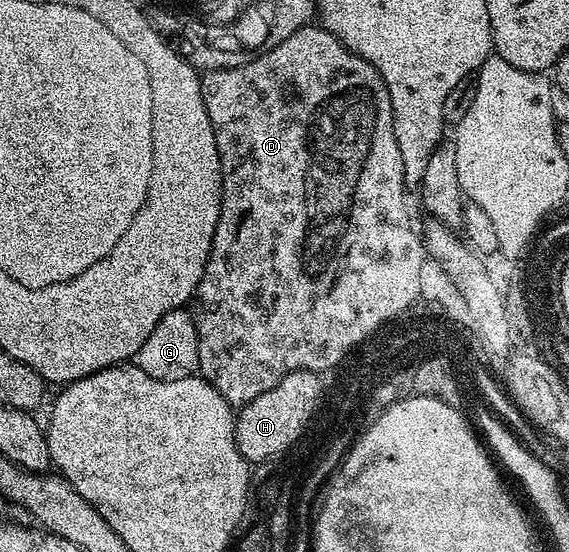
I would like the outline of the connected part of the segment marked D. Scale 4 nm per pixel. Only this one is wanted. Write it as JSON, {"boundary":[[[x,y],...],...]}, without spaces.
{"boundary":[[[308,24],[299,28],[278,47],[268,47],[264,52],[250,57],[249,62],[242,66],[204,71],[201,74],[201,91],[203,92],[203,104],[207,108],[207,116],[211,116],[211,128],[215,132],[215,140],[219,148],[221,211],[219,212],[219,224],[215,228],[215,236],[207,260],[207,268],[203,272],[191,299],[191,313],[195,324],[195,332],[198,333],[197,369],[200,377],[212,384],[215,392],[219,392],[219,396],[223,396],[223,400],[227,400],[230,406],[234,408],[240,408],[251,400],[255,400],[255,396],[267,392],[267,388],[275,388],[275,384],[279,380],[283,380],[283,376],[287,376],[292,370],[317,372],[321,371],[319,368],[329,370],[332,366],[339,365],[341,361],[342,365],[349,354],[345,346],[353,346],[353,342],[357,342],[357,338],[361,338],[361,334],[369,334],[369,330],[373,330],[373,326],[377,326],[377,322],[381,322],[381,318],[389,318],[389,314],[393,314],[393,310],[401,310],[401,306],[405,306],[405,302],[409,302],[409,298],[413,298],[413,290],[417,290],[417,272],[411,272],[413,268],[409,268],[409,270],[403,268],[403,258],[405,258],[403,256],[403,230],[407,232],[407,226],[414,226],[415,224],[407,224],[407,219],[411,217],[411,211],[409,211],[408,204],[405,203],[407,187],[405,185],[405,173],[403,172],[403,156],[399,156],[399,140],[395,140],[393,109],[391,108],[391,96],[387,92],[387,84],[381,79],[381,73],[370,62],[363,60],[357,54],[352,54],[335,35],[327,32],[320,25]]]}

